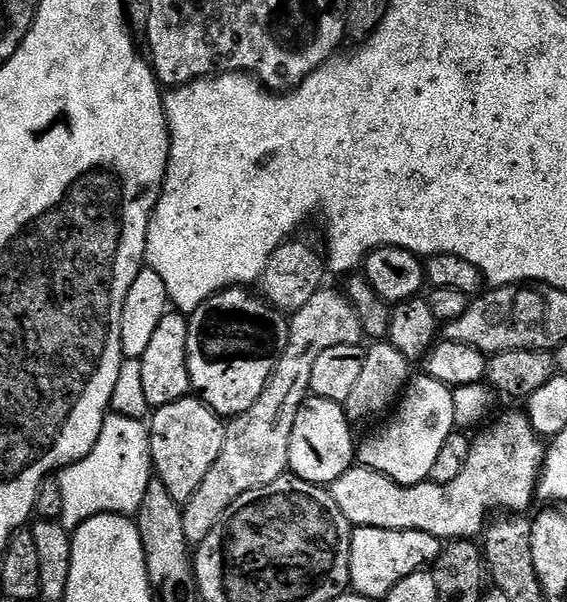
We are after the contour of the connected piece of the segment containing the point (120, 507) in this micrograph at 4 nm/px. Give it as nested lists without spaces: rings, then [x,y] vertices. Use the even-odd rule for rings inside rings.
[[[110,413],[104,419],[102,433],[98,433],[98,441],[94,441],[94,449],[82,457],[82,461],[71,463],[59,472],[60,479],[60,515],[58,522],[68,531],[75,531],[90,517],[99,515],[135,516],[142,505],[142,497],[146,497],[146,485],[154,478],[152,470],[152,436],[150,427],[144,419],[131,419]]]

